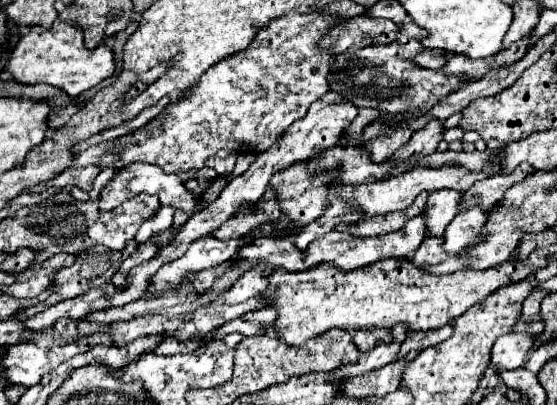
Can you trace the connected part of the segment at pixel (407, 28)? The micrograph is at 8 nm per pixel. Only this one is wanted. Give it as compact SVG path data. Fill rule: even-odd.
M404 23L402 25L402 31L398 33L398 37L396 37L396 41L398 43L408 43L410 39L424 39L426 37L426 31L422 29L422 27L418 27L416 23Z

